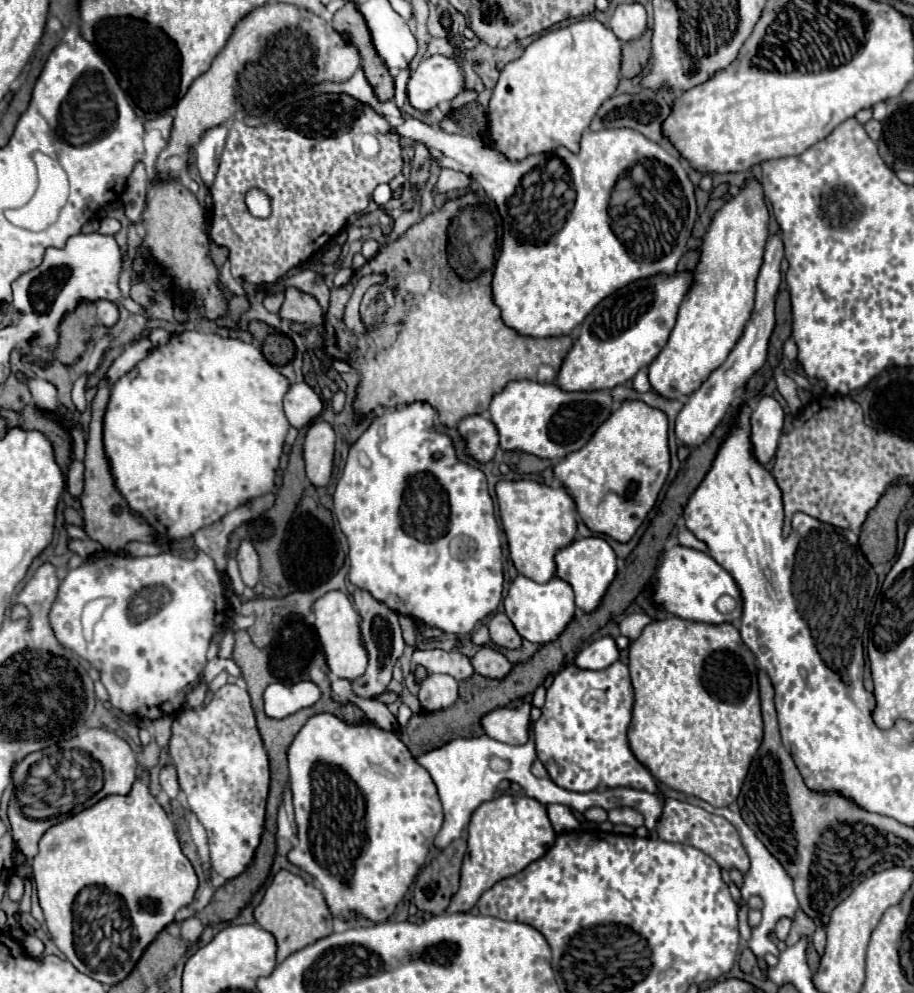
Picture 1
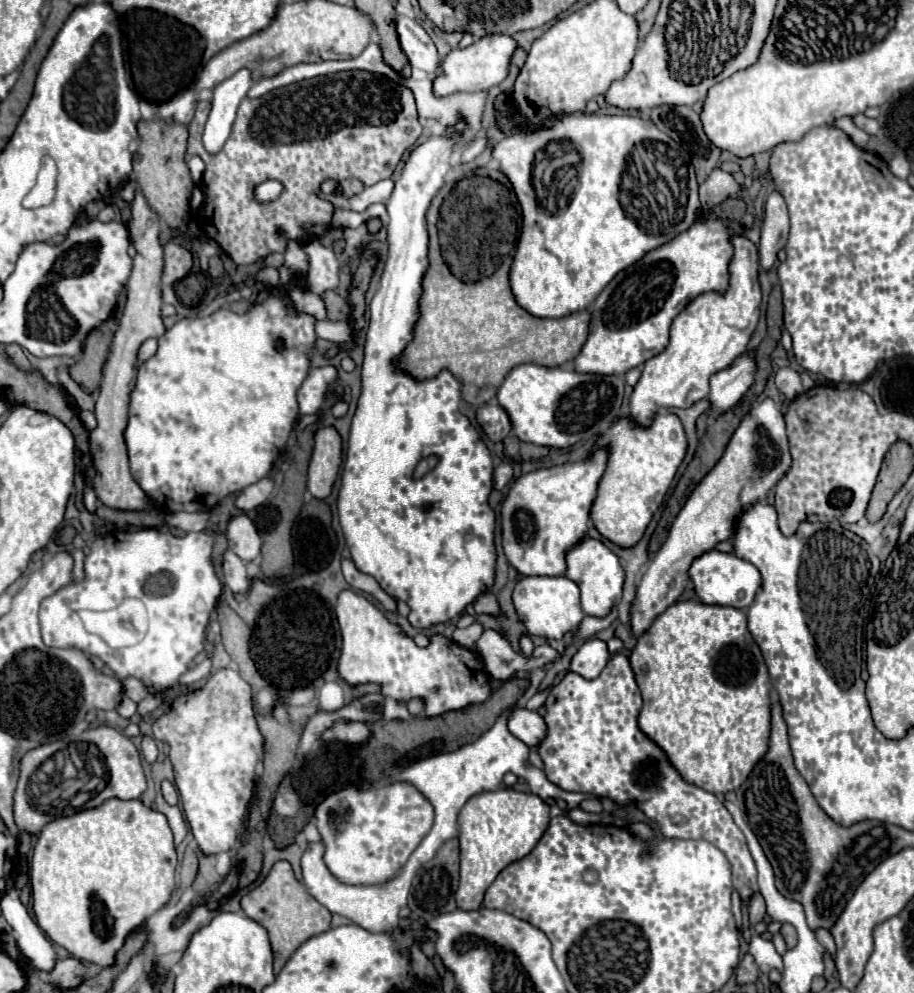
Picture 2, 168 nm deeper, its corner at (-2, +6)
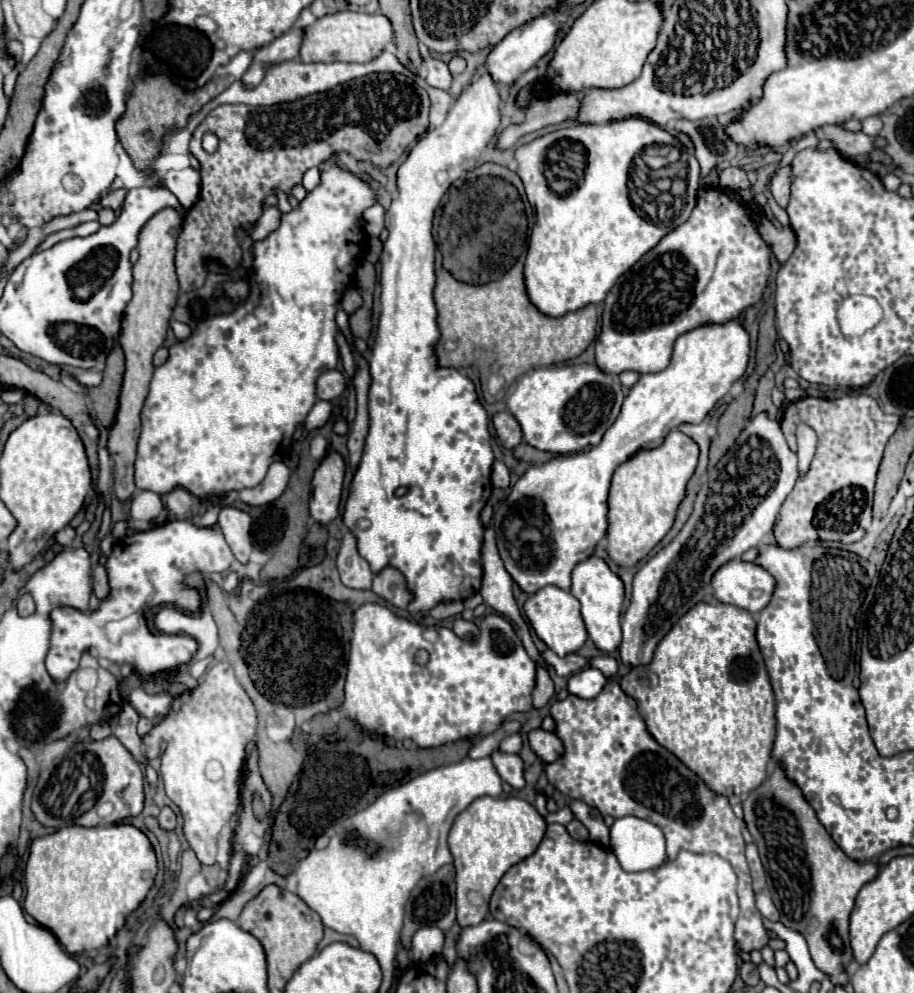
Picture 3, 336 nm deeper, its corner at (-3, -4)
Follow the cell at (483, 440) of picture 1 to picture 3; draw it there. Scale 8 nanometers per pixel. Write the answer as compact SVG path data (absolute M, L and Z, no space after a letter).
M510 411L496 413L496 415L492 417L492 423L494 423L494 429L496 429L496 435L498 435L500 443L502 443L506 449L514 449L514 447L522 441L520 423L516 421L516 417L514 417Z

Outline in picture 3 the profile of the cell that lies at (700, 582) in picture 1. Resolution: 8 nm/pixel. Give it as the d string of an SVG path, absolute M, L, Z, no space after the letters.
M734 559L716 571L712 589L720 603L730 603L750 613L758 613L770 603L776 579L758 563Z

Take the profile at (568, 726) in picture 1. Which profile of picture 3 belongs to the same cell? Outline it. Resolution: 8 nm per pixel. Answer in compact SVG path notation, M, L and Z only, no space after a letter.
M616 681L606 683L602 693L590 701L574 695L556 701L550 715L556 721L556 735L566 747L566 753L558 761L546 765L552 787L614 819L626 815L650 819L666 837L668 859L676 859L680 851L728 857L738 875L740 917L736 923L736 953L760 951L770 937L754 905L752 879L740 833L742 819L734 815L728 799L714 793L676 755L656 743L636 709L636 701L628 697Z

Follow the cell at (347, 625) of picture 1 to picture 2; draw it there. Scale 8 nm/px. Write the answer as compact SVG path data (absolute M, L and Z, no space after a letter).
M353 591L339 593L335 615L343 637L339 675L349 685L379 683L381 693L397 701L423 697L425 715L429 717L445 711L459 711L489 697L489 673L485 671L483 659L469 649L451 643L443 635L433 635L431 645L427 649L419 649L415 641L403 635L397 625L389 623L371 601Z

